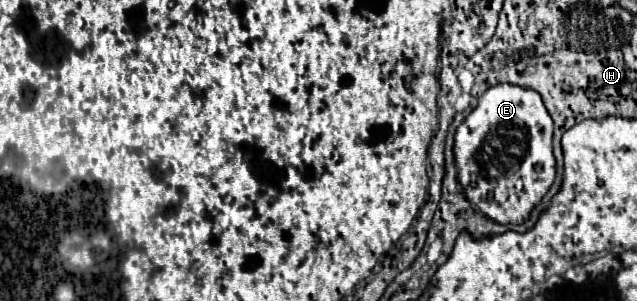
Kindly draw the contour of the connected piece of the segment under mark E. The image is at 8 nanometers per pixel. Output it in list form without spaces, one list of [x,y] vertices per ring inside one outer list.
[[[497,84],[491,86],[481,98],[477,108],[465,118],[455,134],[455,158],[457,174],[469,202],[487,218],[499,224],[523,224],[535,204],[547,194],[555,180],[555,158],[553,158],[553,120],[533,88]]]

